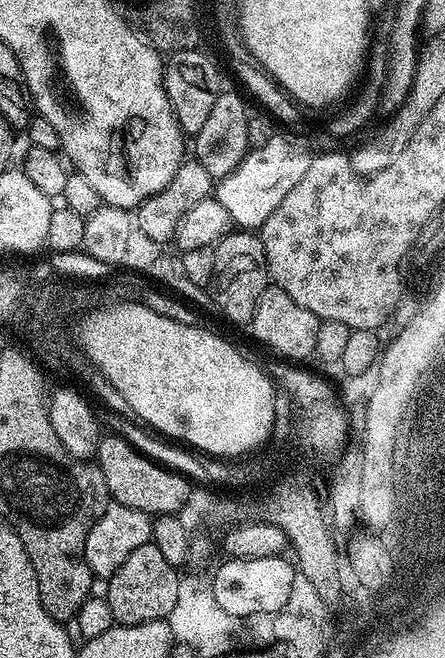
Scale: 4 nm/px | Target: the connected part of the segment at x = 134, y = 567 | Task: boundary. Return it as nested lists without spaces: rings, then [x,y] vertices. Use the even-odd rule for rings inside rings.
[[[151,542],[138,546],[113,576],[107,577],[109,594],[106,597],[113,621],[121,624],[141,624],[155,620],[167,621],[168,615],[174,608],[177,593],[182,589],[181,573],[166,562],[162,550]]]

